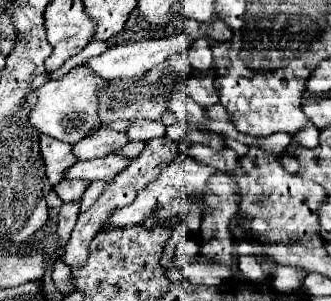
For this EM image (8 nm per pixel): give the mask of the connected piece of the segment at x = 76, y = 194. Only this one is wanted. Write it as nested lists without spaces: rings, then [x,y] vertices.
[[[77,179],[77,181],[61,181],[55,187],[55,193],[63,199],[63,201],[79,201],[79,197],[83,195],[83,191],[87,189],[89,181],[85,179]]]

